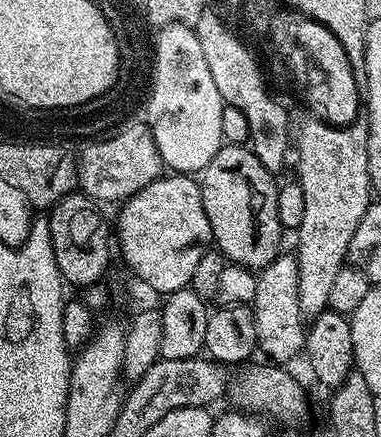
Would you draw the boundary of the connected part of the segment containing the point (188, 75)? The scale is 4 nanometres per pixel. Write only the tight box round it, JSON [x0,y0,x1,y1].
[151,22,226,176]

